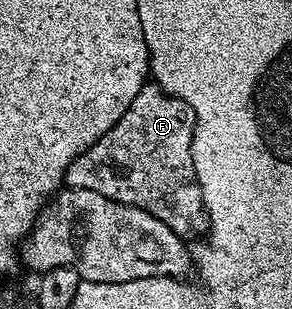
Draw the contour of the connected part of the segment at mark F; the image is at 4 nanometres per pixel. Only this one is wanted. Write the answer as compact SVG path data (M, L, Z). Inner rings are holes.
M146 85L138 93L138 97L134 97L130 109L122 113L122 117L113 127L68 166L64 183L68 187L90 189L94 193L102 193L102 197L110 197L110 201L142 209L158 217L158 221L170 225L170 229L174 229L178 236L203 236L208 229L208 215L204 212L202 189L194 173L193 120L194 113L184 111L184 107L180 107L180 103L174 103L172 96L166 94L161 87Z

